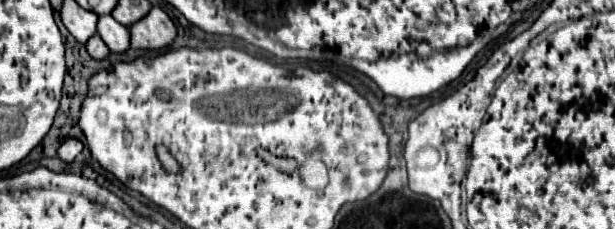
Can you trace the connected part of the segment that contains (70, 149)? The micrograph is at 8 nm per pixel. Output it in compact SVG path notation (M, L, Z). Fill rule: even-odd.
M67 139L59 149L57 149L57 157L65 163L71 163L79 153L83 151L83 143L77 139Z

